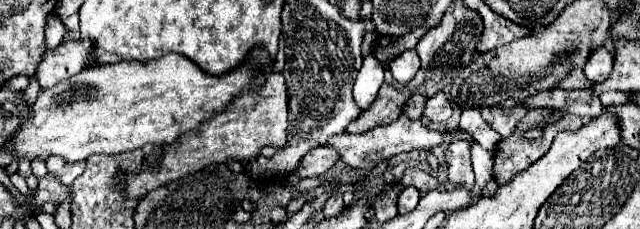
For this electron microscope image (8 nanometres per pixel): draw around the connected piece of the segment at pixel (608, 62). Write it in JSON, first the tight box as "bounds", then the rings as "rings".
{"bounds":[584,47,614,83],"rings":[[[600,47],[592,53],[590,61],[584,67],[584,75],[594,83],[604,83],[604,79],[608,79],[608,75],[612,73],[614,67],[614,53],[608,51],[606,47]]]}

